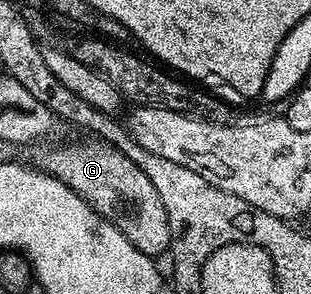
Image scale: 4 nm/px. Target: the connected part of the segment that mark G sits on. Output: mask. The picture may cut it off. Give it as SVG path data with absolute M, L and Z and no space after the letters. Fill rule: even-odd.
M85 139L82 144L65 144L62 148L38 147L36 167L71 186L71 190L82 196L104 220L112 222L135 250L154 258L166 255L171 242L171 226L159 194L155 186L151 186L151 178L147 178L131 158L104 140Z

